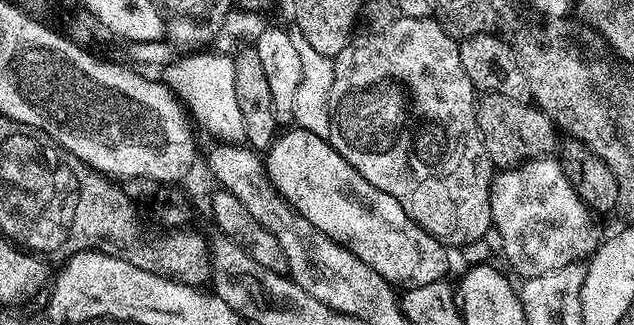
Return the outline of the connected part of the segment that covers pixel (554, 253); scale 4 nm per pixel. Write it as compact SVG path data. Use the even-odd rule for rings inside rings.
M537 157L497 170L492 176L490 209L492 227L500 234L504 255L521 280L587 260L602 243L597 216L580 200L552 157Z

